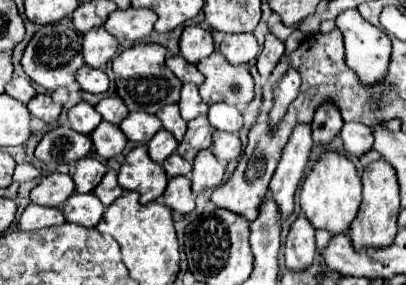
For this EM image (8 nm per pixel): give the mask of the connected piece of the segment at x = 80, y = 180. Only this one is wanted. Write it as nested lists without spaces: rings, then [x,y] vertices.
[[[81,158],[75,164],[75,172],[73,172],[73,182],[75,182],[75,190],[77,192],[91,192],[95,190],[95,186],[101,182],[101,178],[105,176],[107,168],[103,162],[95,160],[95,158]]]

